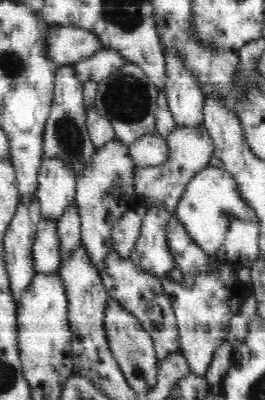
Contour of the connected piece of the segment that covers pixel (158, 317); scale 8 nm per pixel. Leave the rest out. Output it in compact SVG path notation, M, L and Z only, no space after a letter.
M111 251L106 256L104 268L99 275L110 298L121 308L125 308L131 316L135 316L141 328L149 334L149 338L153 340L155 358L159 365L166 360L166 356L179 350L177 320L171 308L170 299L162 291L162 279L154 279L154 276L137 268L130 256L123 258L119 256L119 252L115 251Z

